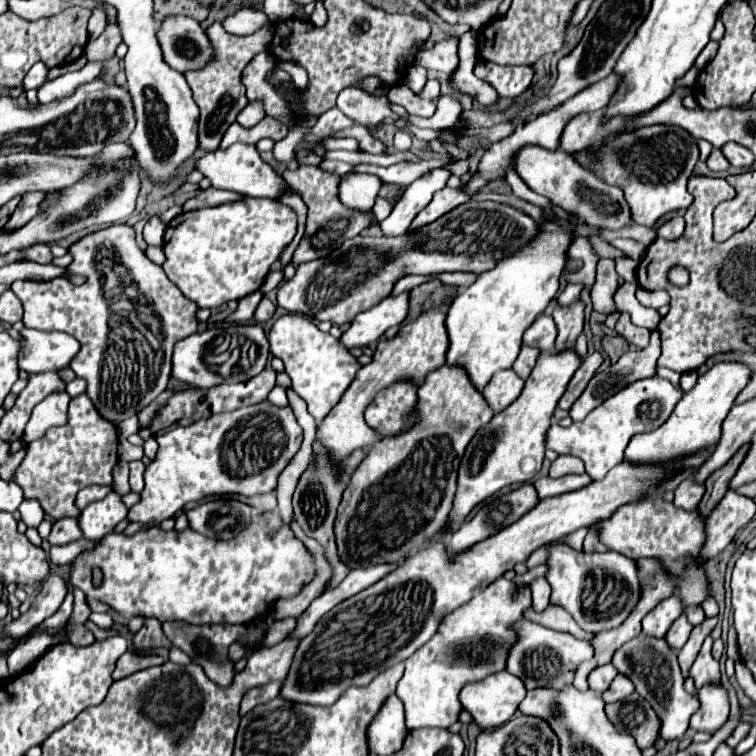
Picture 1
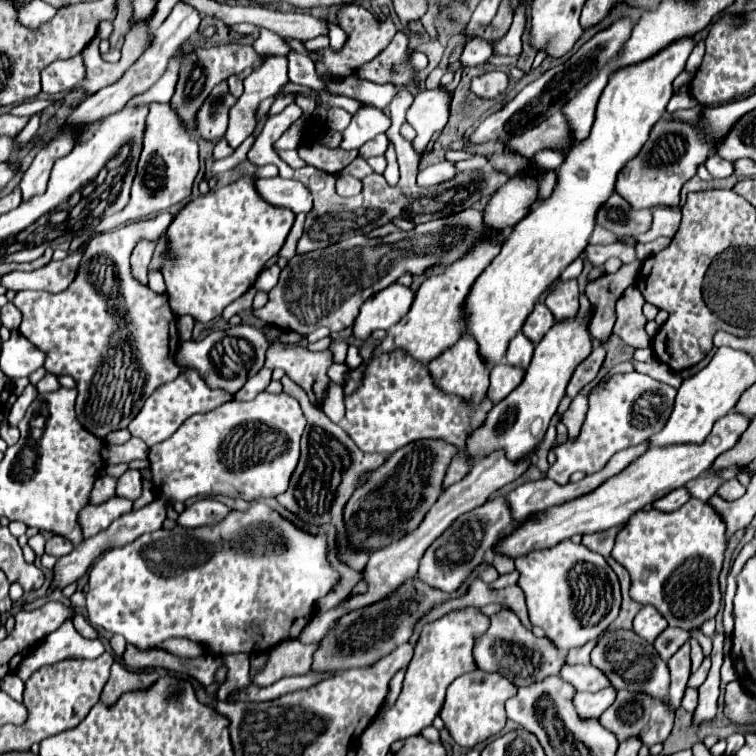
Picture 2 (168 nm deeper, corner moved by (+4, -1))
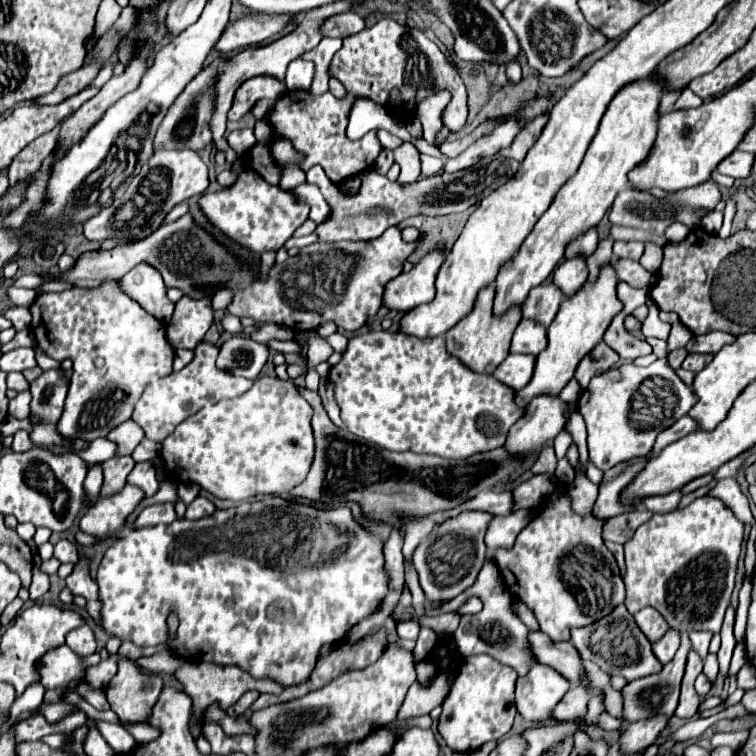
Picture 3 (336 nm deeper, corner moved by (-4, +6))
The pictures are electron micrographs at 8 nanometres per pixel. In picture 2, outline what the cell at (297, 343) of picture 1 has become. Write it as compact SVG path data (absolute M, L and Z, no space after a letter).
M264 324L262 328L266 340L270 340L270 348L266 352L266 368L284 368L286 376L292 378L310 398L310 402L318 408L322 408L326 394L328 394L328 386L330 386L330 378L328 378L328 368L334 364L332 360L332 352L330 350L322 350L322 352L310 352L304 344L282 344L280 336L284 334L284 330L280 330L278 326L270 326Z

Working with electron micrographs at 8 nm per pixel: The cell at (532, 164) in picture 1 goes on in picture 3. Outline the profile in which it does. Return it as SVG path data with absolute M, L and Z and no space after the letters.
M714 179L700 183L696 187L690 187L686 191L678 191L678 193L670 193L664 199L652 197L650 193L642 193L642 191L630 191L630 189L622 189L616 195L614 205L610 207L610 223L612 225L626 225L626 227L636 227L636 229L644 229L644 231L652 231L658 235L664 235L664 229L668 225L672 225L674 221L684 223L688 229L696 229L702 221L702 217L706 217L708 213L714 211L714 207L718 205L718 201L722 199L720 189L716 185Z

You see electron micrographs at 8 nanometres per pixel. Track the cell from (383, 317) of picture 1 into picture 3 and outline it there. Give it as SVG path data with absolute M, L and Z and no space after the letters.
M434 251L424 255L412 271L400 273L390 285L386 285L384 307L392 311L410 311L418 305L430 303L436 295L436 273L444 263L444 253Z

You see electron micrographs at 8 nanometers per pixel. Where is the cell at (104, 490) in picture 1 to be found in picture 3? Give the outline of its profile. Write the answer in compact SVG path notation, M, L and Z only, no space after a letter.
M118 457L118 459L108 459L102 461L102 473L104 473L104 483L102 483L102 491L100 495L114 495L118 493L124 485L126 485L126 477L128 473L134 469L134 459L132 457Z

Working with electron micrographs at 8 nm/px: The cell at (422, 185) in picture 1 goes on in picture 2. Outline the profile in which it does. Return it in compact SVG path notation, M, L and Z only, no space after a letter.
M438 162L438 164L428 166L418 172L418 186L422 186L422 188L436 186L440 182L450 180L454 174L456 174L456 168L452 162Z

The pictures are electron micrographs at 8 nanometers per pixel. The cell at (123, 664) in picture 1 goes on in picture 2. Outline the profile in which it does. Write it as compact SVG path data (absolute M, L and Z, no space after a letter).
M114 662L112 664L112 672L110 672L110 680L106 684L106 688L102 690L102 702L106 704L114 704L114 700L118 700L118 696L126 690L138 690L138 688L148 688L154 680L158 680L158 672L156 670L128 670L122 666L122 662Z

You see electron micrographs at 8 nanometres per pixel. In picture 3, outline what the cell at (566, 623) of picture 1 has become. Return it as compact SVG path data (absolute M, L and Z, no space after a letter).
M442 613L442 615L438 615L438 617L428 617L428 615L424 615L424 617L420 619L422 625L430 627L430 629L436 631L436 633L440 633L440 631L452 633L452 631L458 627L458 621L460 621L460 617L458 617L456 613Z

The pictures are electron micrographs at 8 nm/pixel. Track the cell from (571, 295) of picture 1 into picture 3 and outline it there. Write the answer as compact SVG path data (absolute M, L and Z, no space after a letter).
M592 227L586 233L582 233L580 237L576 237L572 243L566 245L564 257L570 259L570 257L576 257L578 253L584 253L584 257L588 257L596 249L596 245L598 245L598 231L596 231L596 227Z

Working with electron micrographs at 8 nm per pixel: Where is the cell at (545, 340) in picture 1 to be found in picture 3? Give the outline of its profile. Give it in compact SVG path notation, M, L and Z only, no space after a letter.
M542 283L534 287L528 295L528 299L522 303L522 315L526 319L536 319L542 325L550 325L552 319L558 313L558 307L562 303L564 295L554 283Z

